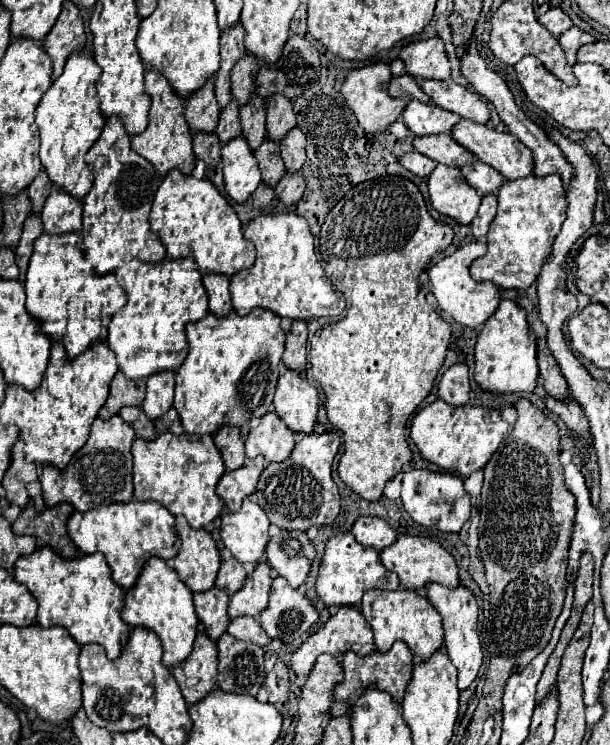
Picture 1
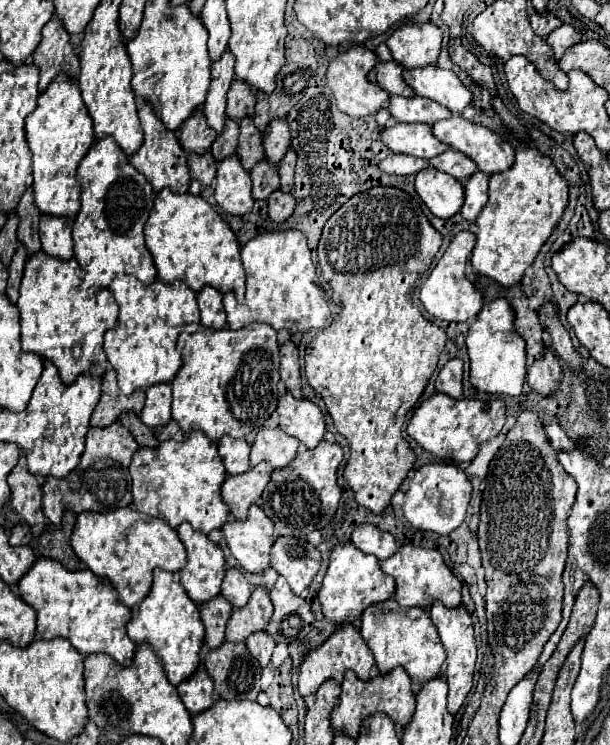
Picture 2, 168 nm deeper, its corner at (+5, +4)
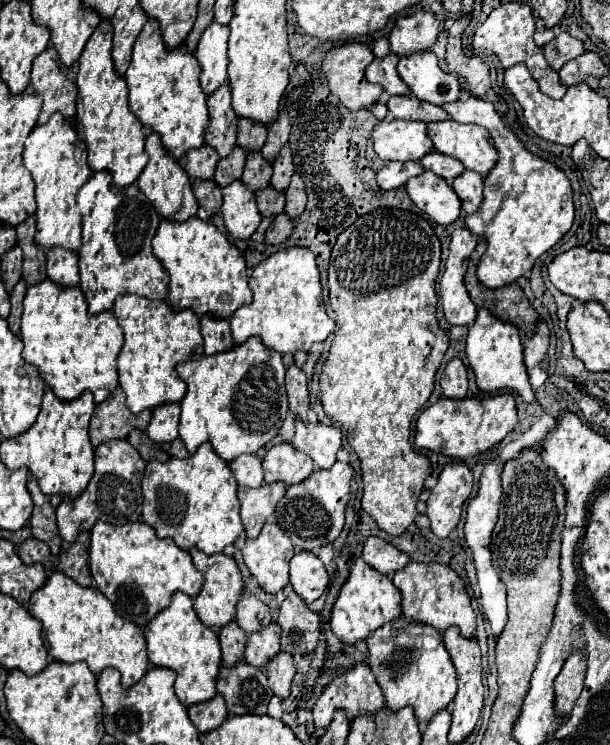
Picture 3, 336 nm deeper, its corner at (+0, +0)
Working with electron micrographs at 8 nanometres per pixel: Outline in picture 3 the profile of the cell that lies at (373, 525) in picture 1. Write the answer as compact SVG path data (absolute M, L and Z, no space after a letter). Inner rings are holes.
M371 536L367 542L365 542L365 548L363 548L363 560L375 568L377 572L389 576L393 572L397 572L399 568L405 568L409 564L409 556L399 552L395 546L391 546L389 542L381 540L381 538L375 538Z

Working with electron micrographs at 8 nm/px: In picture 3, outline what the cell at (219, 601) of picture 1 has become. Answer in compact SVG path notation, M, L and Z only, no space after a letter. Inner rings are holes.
M229 622L227 626L223 626L219 630L219 640L221 640L221 652L223 652L223 666L231 666L243 660L247 634L243 634L237 622Z

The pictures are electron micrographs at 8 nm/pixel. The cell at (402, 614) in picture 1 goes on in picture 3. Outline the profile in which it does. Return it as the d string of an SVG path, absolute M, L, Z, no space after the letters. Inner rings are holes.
M401 632L395 638L391 638L389 644L377 642L373 638L367 638L367 644L369 644L367 664L373 670L377 684L385 694L385 704L389 706L389 710L409 706L415 710L415 718L423 726L431 720L431 716L435 716L435 712L445 710L449 702L455 698L457 692L455 668L441 640L437 640L437 644L429 648L429 644L425 644L421 638Z

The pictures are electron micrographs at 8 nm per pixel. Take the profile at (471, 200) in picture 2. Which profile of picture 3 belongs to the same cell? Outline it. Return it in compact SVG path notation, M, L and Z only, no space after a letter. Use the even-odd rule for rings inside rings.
M465 170L461 176L453 180L451 186L457 192L457 196L461 198L465 214L473 214L479 210L483 202L483 176L481 174Z

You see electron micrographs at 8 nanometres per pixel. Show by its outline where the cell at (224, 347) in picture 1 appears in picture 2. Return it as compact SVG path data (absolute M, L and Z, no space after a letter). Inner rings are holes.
M248 324L240 330L212 330L202 326L194 334L182 332L178 336L178 350L182 354L182 368L172 380L172 418L184 434L202 430L212 442L218 442L222 434L244 438L254 428L260 428L278 404L278 342L276 330L270 324Z

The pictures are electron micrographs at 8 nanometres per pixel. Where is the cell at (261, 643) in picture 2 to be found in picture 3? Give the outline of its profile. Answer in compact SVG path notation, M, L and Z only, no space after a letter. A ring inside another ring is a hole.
M279 652L271 660L271 664L267 664L267 678L269 678L271 690L281 700L285 700L291 694L293 676L295 676L295 664L293 664L293 656L287 652Z

